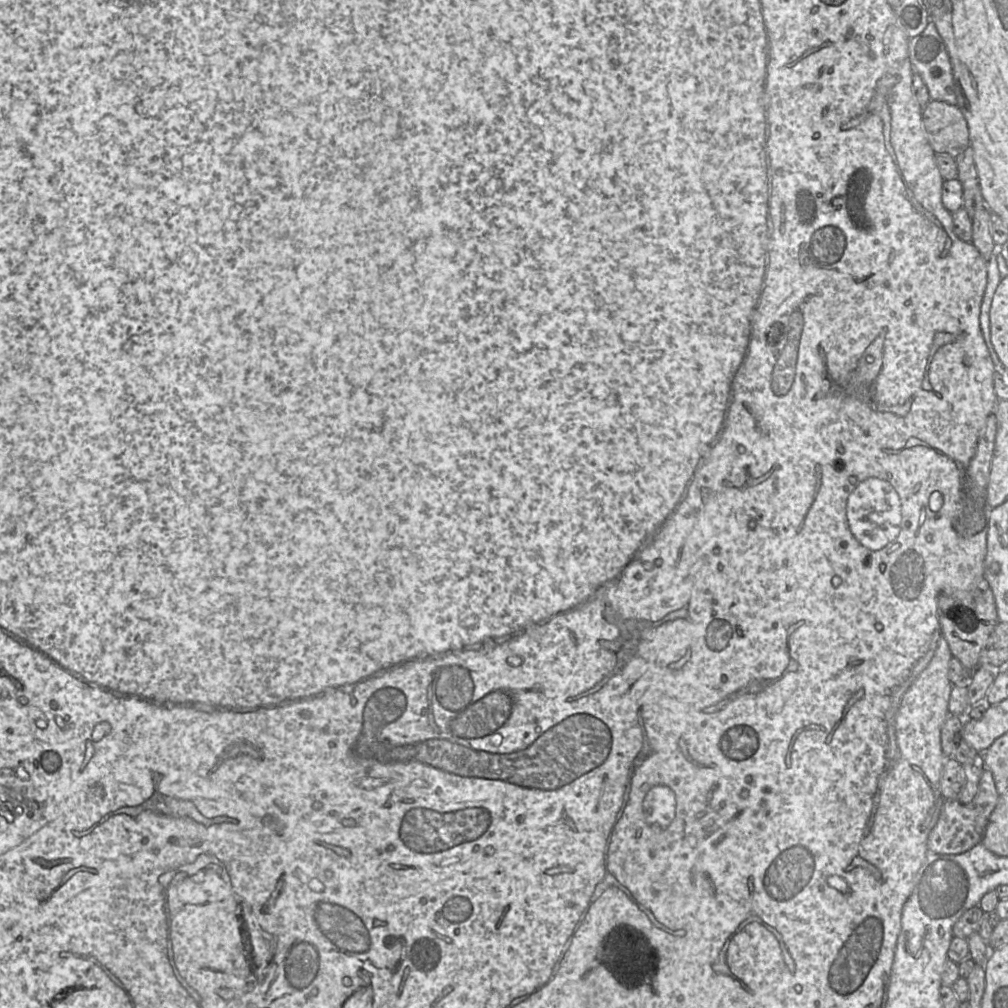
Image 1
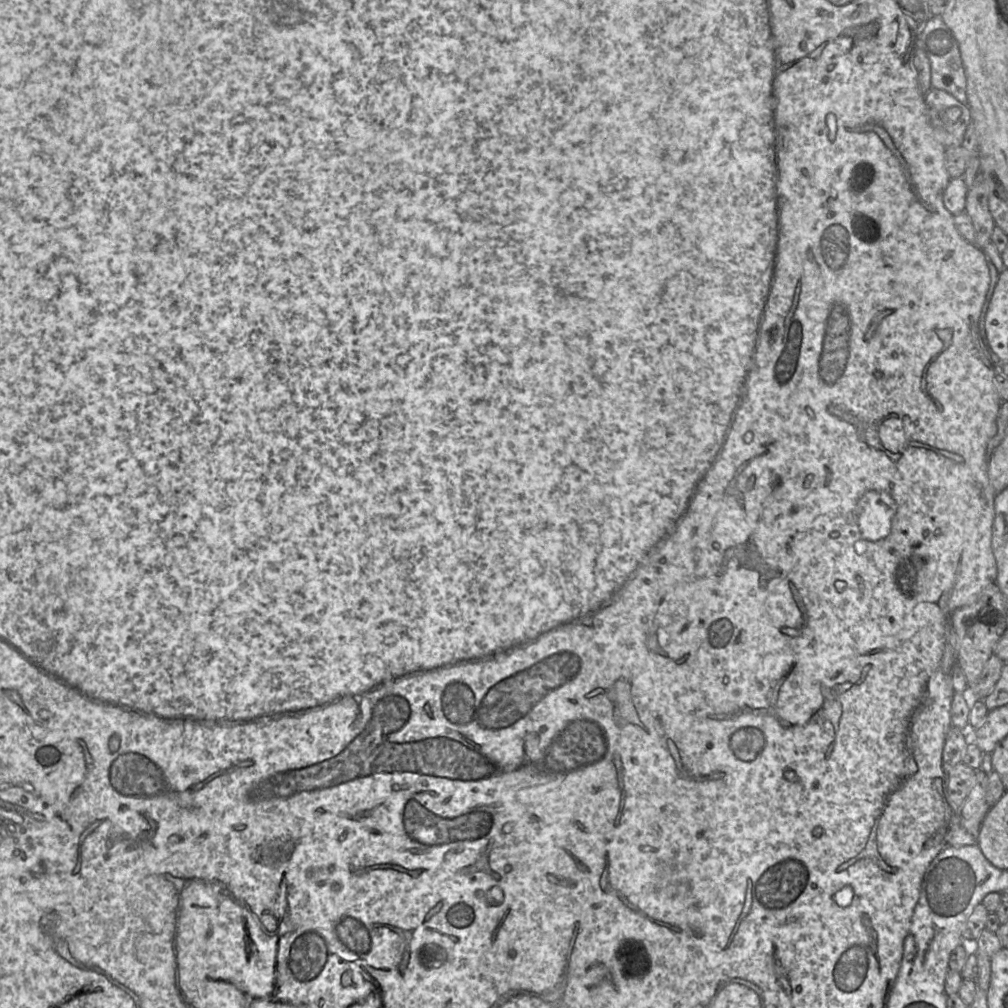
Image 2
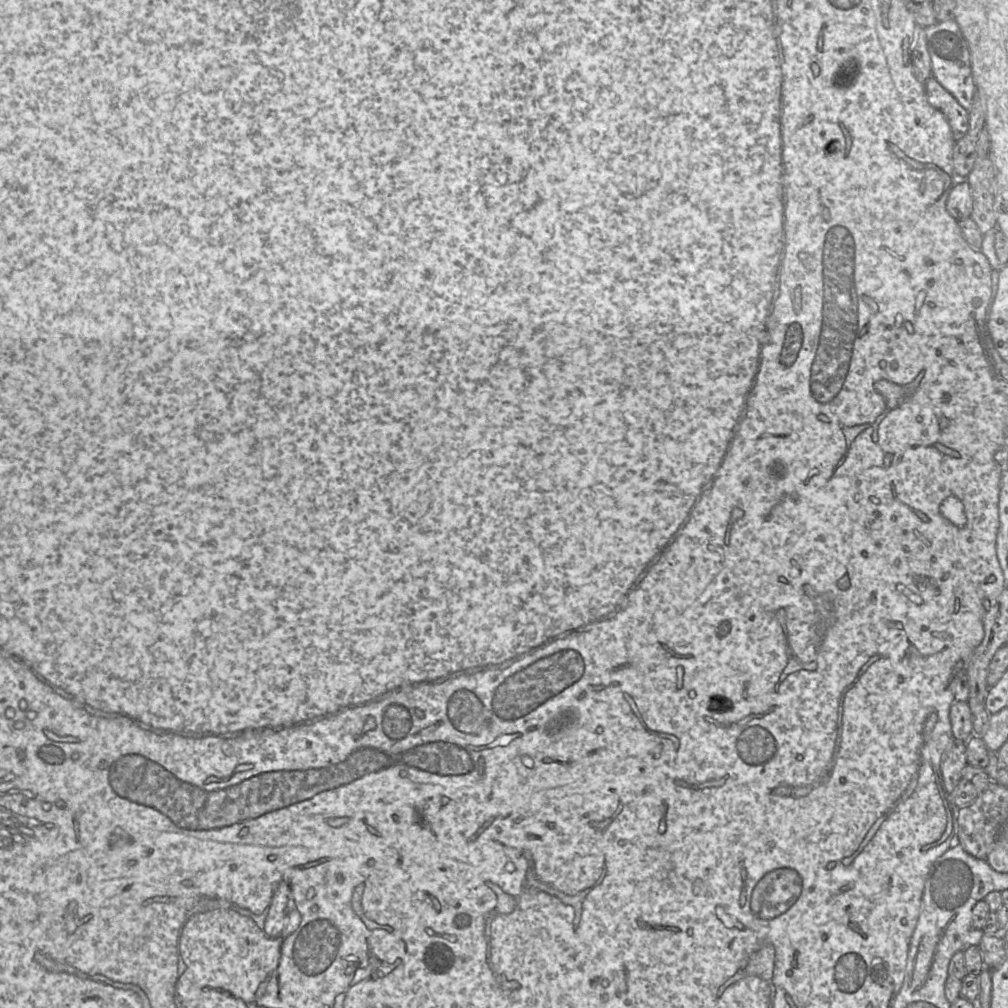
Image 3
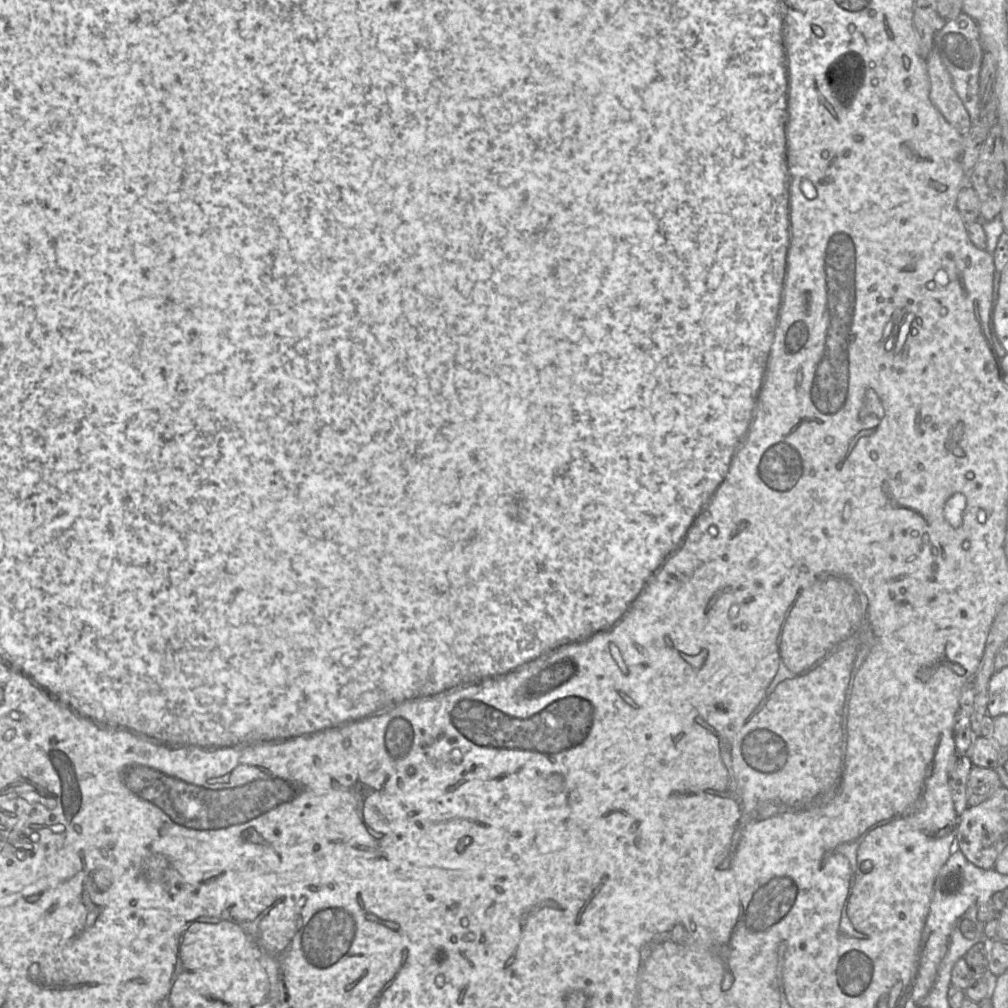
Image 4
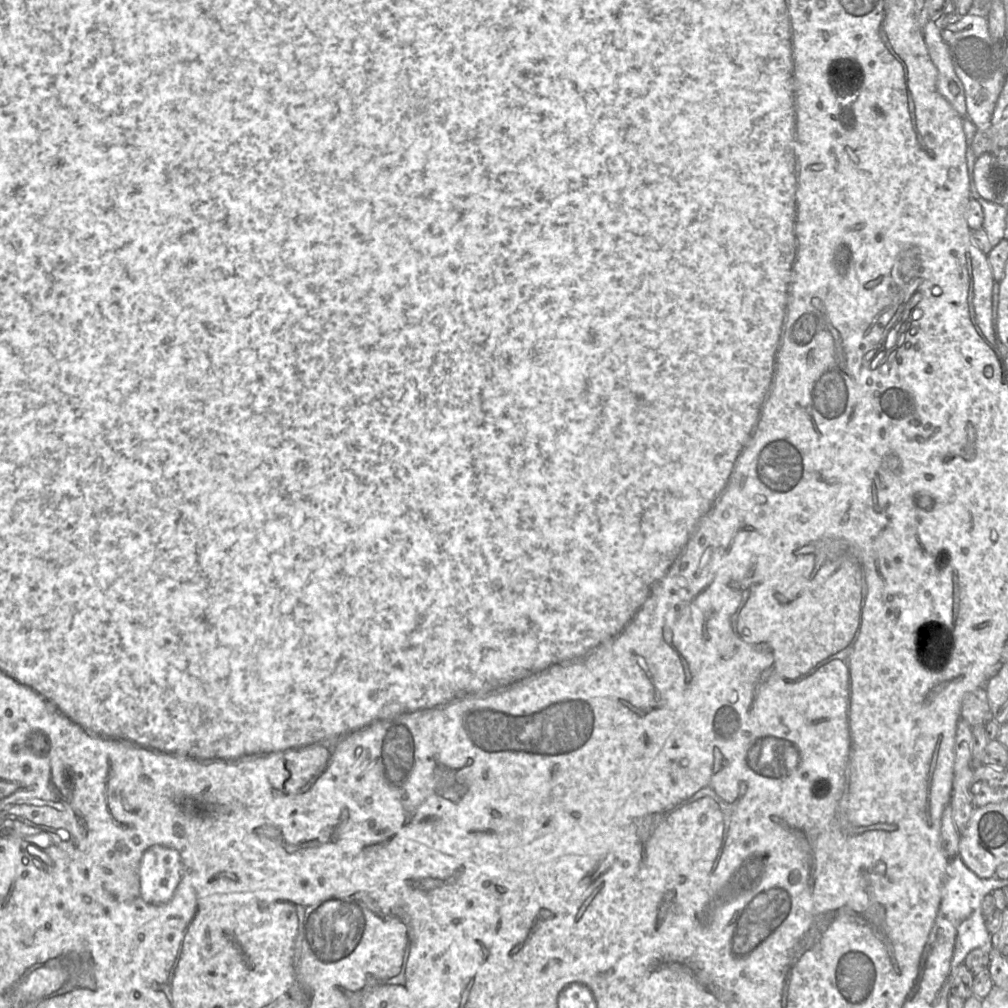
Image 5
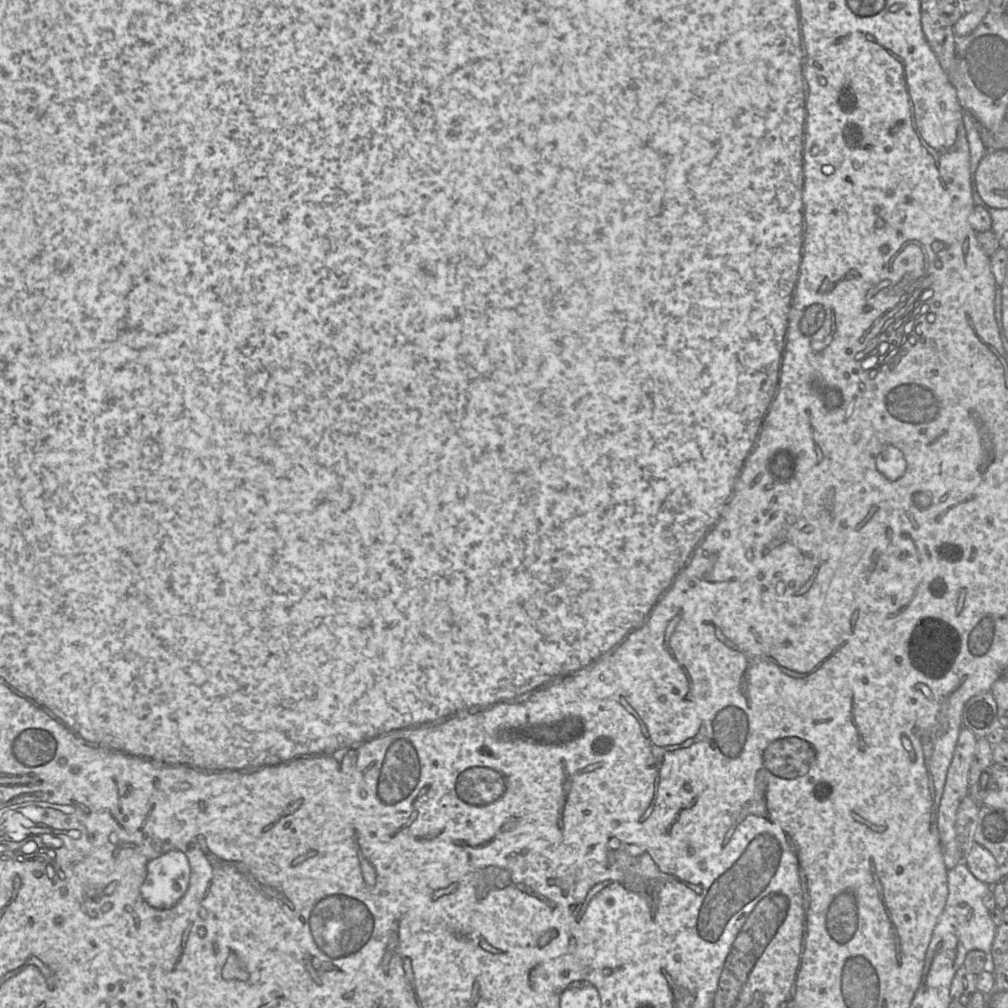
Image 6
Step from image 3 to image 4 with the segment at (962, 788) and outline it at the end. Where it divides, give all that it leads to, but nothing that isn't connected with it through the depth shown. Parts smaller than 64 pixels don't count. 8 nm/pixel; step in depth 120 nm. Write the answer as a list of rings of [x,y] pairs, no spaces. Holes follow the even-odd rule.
[[[973,765],[967,782],[968,806],[976,806],[989,799],[1001,787],[1003,784],[994,769]]]

